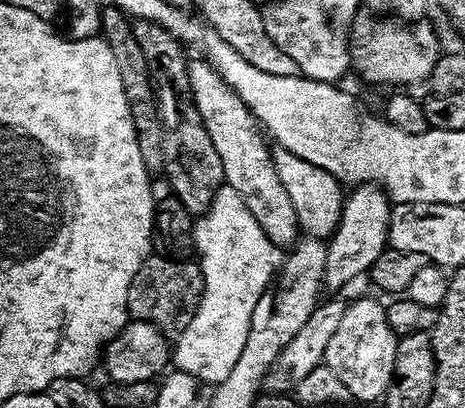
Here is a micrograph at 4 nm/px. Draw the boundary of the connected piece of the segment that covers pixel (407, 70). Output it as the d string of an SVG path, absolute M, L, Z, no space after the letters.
M416 21L411 25L395 27L392 23L384 23L372 31L372 36L354 51L354 67L361 75L372 83L420 83L427 80L434 69L436 60L442 54L442 48L436 44L436 35L424 21Z

